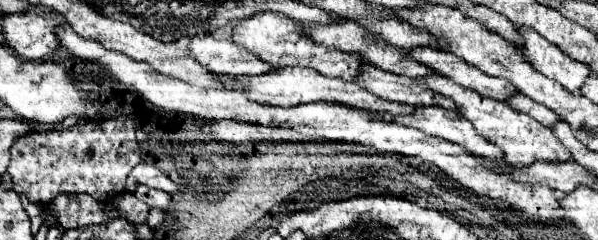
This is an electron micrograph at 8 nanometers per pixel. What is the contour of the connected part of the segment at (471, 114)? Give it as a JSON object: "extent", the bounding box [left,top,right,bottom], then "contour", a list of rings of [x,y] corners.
{"extent":[416,73,570,165],"contour":[[[430,73],[416,81],[426,85],[432,91],[442,93],[444,97],[450,97],[456,103],[458,113],[464,115],[476,127],[476,131],[480,131],[480,135],[486,141],[490,141],[492,145],[496,145],[504,151],[504,161],[514,163],[514,165],[528,165],[534,161],[568,161],[570,159],[570,151],[556,139],[556,135],[552,135],[552,131],[548,131],[548,127],[542,127],[536,119],[532,119],[524,113],[512,111],[512,107],[508,107],[508,103],[482,97],[480,93],[476,93],[472,89],[464,89],[438,73],[436,75]]]}

